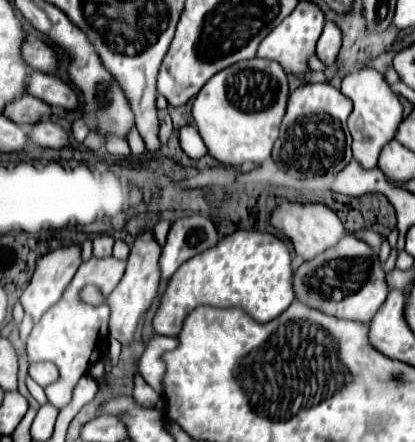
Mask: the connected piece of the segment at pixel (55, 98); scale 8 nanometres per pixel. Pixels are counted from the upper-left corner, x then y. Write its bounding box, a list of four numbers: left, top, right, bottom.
[24,70,78,110]

